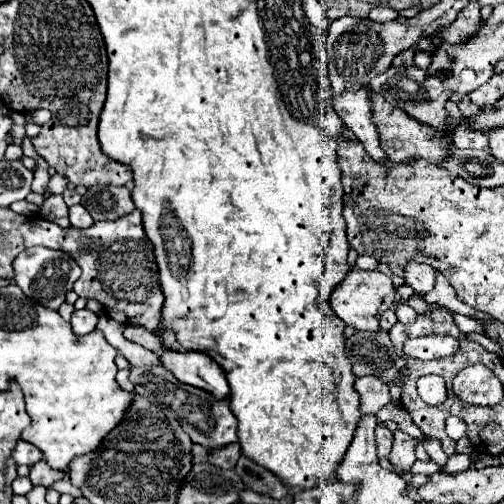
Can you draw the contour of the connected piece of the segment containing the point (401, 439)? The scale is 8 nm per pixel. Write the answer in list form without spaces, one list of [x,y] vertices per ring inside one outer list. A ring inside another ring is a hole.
[[[395,430],[393,434],[395,434],[395,442],[393,442],[393,450],[389,454],[389,460],[397,468],[395,472],[405,474],[405,472],[409,472],[409,468],[417,460],[415,458],[415,440],[401,430]]]

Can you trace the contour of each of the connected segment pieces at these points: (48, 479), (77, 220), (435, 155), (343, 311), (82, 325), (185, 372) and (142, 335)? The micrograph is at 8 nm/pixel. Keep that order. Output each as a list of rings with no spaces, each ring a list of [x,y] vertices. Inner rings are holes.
[[[39,460],[37,464],[31,466],[31,474],[29,474],[29,480],[33,484],[41,484],[41,486],[51,486],[55,480],[63,478],[63,472],[61,470],[55,470],[51,466],[47,466],[45,460]]]
[[[79,204],[69,208],[69,220],[71,220],[71,226],[75,226],[75,228],[89,228],[93,224],[91,214]]]
[[[371,92],[371,114],[373,114],[371,116],[373,124],[377,126],[377,132],[379,132],[381,148],[391,162],[409,162],[411,158],[419,156],[419,158],[425,158],[429,162],[439,164],[447,154],[451,154],[449,148],[447,148],[449,138],[447,138],[445,132],[435,134],[435,130],[423,126],[421,122],[415,122],[413,118],[407,118],[407,114],[403,110],[399,110],[393,104],[387,104],[383,100],[383,96],[377,94],[377,92]]]
[[[353,266],[349,274],[335,286],[331,294],[331,308],[333,312],[347,324],[353,326],[355,330],[379,330],[379,316],[391,308],[395,300],[395,288],[391,284],[391,278],[385,276],[379,270],[361,270]]]
[[[87,308],[75,310],[73,316],[71,316],[71,326],[73,326],[73,332],[75,332],[77,336],[89,334],[91,330],[95,330],[95,324],[97,324],[97,314],[93,314],[93,312],[87,310]]]
[[[163,350],[159,358],[163,360],[163,366],[181,384],[189,384],[199,390],[205,390],[217,400],[225,400],[229,396],[229,384],[225,372],[207,354],[199,354],[199,352],[171,354],[171,350]]]
[[[129,324],[129,326],[125,326],[123,334],[125,334],[127,340],[131,340],[131,342],[135,342],[135,344],[147,348],[147,350],[159,352],[159,350],[163,348],[161,336],[159,336],[159,334],[151,334],[149,330],[145,330],[145,328],[141,328],[141,326],[131,326],[131,324]]]

